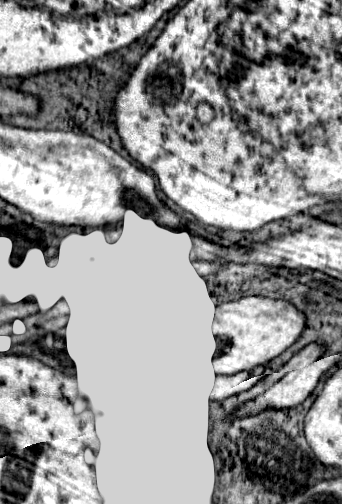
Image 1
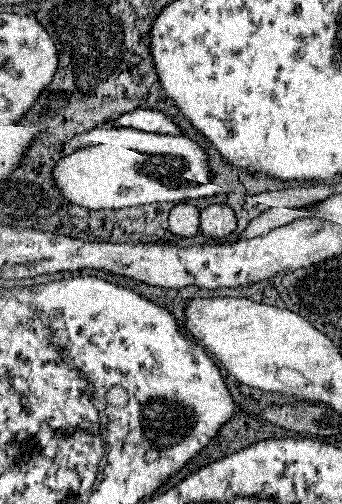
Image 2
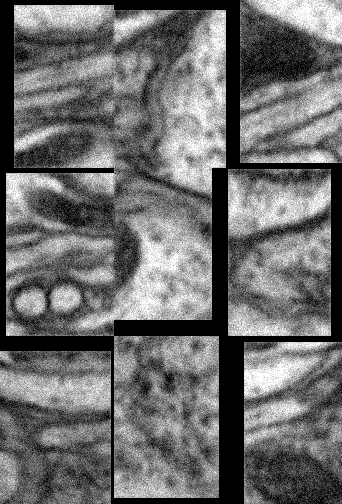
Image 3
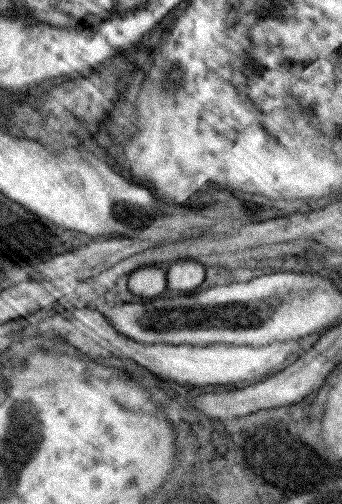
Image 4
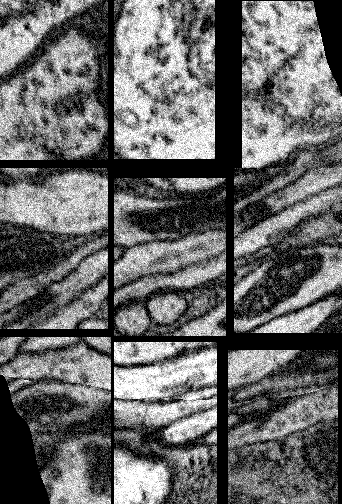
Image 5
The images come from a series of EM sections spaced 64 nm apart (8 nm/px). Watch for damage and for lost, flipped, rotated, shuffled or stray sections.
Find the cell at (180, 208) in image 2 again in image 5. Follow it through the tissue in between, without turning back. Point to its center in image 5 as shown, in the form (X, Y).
(166, 307)

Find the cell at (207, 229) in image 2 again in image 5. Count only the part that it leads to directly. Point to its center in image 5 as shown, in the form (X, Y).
(132, 320)

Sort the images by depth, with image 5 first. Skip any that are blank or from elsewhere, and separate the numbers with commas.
5, 3, 4, 1, 2

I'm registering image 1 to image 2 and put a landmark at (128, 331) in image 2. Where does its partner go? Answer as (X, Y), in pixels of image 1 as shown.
(200, 184)

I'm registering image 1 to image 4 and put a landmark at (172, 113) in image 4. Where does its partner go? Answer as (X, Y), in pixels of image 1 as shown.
(170, 109)

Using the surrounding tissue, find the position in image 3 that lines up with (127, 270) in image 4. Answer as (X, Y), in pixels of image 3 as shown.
(14, 285)

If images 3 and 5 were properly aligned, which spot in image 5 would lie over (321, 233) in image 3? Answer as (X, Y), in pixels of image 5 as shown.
(36, 76)

